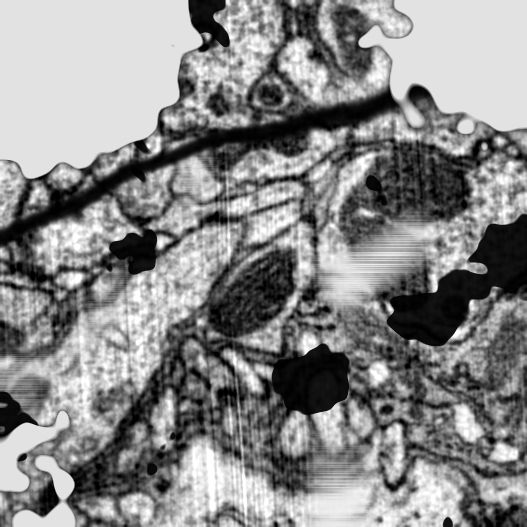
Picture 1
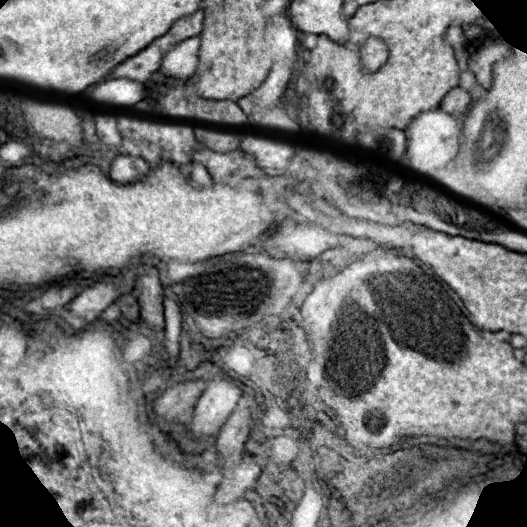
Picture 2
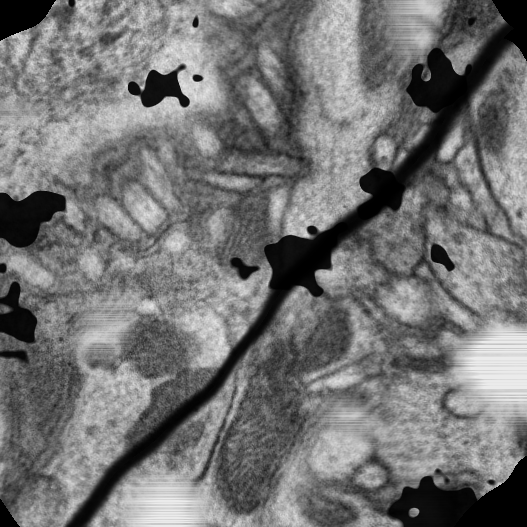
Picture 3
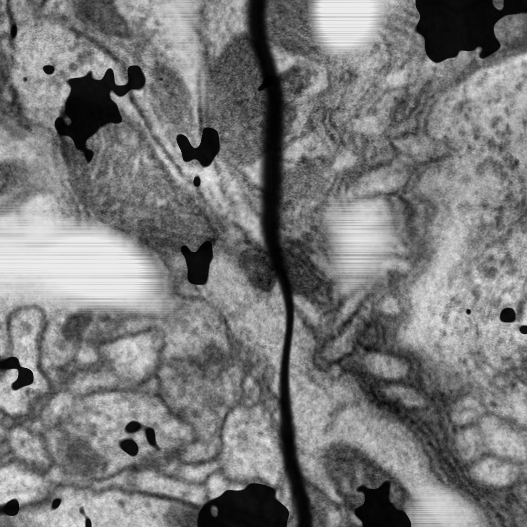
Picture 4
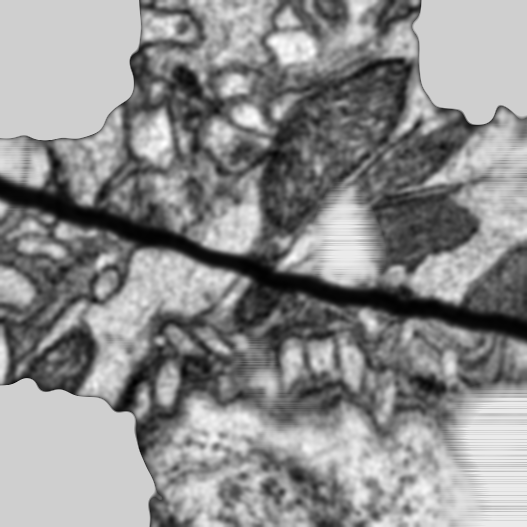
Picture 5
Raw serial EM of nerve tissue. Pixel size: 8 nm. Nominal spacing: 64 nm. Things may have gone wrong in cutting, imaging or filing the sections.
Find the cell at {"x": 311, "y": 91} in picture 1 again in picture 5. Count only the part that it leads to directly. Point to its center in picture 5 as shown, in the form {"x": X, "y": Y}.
{"x": 293, "y": 47}

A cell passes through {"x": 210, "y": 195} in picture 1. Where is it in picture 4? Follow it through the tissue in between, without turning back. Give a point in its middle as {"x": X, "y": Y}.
{"x": 197, "y": 342}

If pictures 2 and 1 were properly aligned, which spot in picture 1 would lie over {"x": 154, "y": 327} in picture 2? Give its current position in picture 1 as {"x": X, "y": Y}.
{"x": 224, "y": 377}

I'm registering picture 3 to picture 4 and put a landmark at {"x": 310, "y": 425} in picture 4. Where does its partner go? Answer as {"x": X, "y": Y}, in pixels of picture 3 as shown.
{"x": 366, "y": 130}

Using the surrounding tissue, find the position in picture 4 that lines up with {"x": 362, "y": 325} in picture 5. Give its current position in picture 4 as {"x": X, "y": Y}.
{"x": 338, "y": 172}

